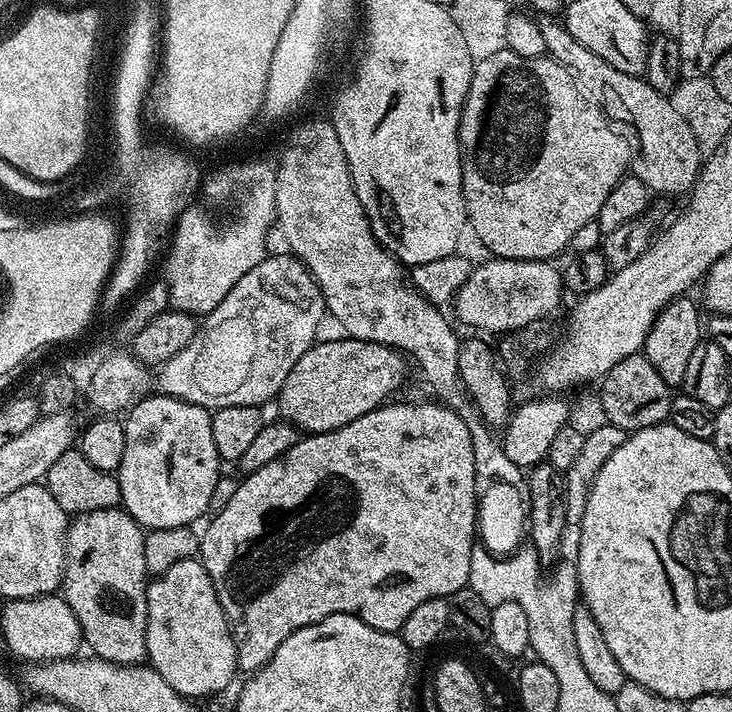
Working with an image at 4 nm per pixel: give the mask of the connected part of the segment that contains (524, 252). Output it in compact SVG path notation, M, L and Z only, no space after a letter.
M503 50L496 54L490 55L485 61L478 61L474 64L472 69L472 77L470 78L470 90L466 94L466 102L464 108L460 112L460 165L462 166L462 194L464 195L464 208L468 212L466 224L474 228L475 233L482 238L482 242L489 248L493 257L501 256L502 258L510 258L511 260L546 260L551 261L552 256L559 254L563 248L567 249L571 245L574 234L582 226L586 226L586 222L595 220L596 215L602 210L602 202L606 202L607 196L610 195L610 190L614 190L614 186L618 186L618 182L624 179L626 173L629 171L634 155L633 149L628 149L628 140L619 132L621 129L609 117L605 116L603 108L599 108L597 104L591 104L588 99L583 96L578 90L578 86L574 82L574 78L570 78L563 66L554 59L549 58L547 55L538 57L520 57L518 54L509 50Z

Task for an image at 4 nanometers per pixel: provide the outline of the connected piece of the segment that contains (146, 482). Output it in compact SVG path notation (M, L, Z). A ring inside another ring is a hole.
M148 394L127 409L123 417L126 430L126 450L122 454L118 479L120 482L120 504L125 512L136 519L145 530L153 528L187 528L212 508L214 486L222 475L222 461L214 446L212 412L202 406L180 400L177 396Z

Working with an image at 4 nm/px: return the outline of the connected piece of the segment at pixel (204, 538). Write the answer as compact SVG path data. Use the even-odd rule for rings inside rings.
M385 402L370 410L370 414L362 414L362 418L354 418L354 422L338 430L305 435L294 446L290 446L286 454L274 458L274 462L266 462L266 466L247 473L240 480L238 490L234 490L234 498L218 509L208 529L202 532L198 559L204 565L206 574L210 574L218 602L228 615L228 625L232 627L232 637L236 643L236 667L241 673L257 672L272 657L274 650L278 650L278 646L282 646L282 642L294 634L294 630L322 622L322 618L330 618L330 614L350 614L354 618L362 618L362 622L366 622L366 626L374 626L374 630L399 633L402 622L406 622L406 617L422 606L422 602L430 602L430 598L439 596L446 598L454 594L454 590L468 587L470 554L478 544L474 436L463 420L465 417L447 404L392 403L396 402ZM340 476L348 476L348 480L352 480L352 488L360 492L360 496L352 496L352 500L348 500L348 504L352 504L352 512L356 512L356 520L352 520L352 528L348 528L348 532L336 532L336 536L328 536L320 548L312 548L312 524L340 524L340 512L348 512L348 508L340 508Z

